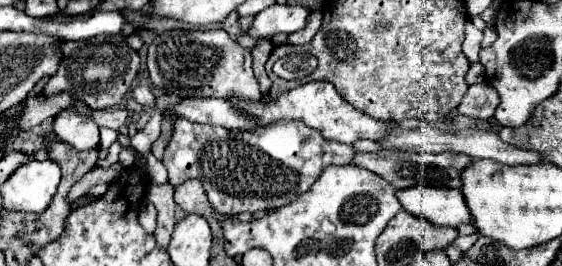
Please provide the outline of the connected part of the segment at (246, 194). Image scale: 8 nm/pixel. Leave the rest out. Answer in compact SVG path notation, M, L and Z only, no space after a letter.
M178 118L174 124L172 140L164 152L162 164L168 170L168 182L172 186L182 184L188 178L198 178L208 194L208 202L220 212L220 214L240 214L240 212L258 212L258 210L274 210L280 206L286 206L294 202L302 192L306 192L318 174L322 174L322 168L326 166L344 166L350 164L356 150L348 144L340 144L334 140L322 138L316 130L310 130L302 122L274 122L270 126L262 126L258 130L226 130L222 126L206 126L206 124L194 124L184 118Z

